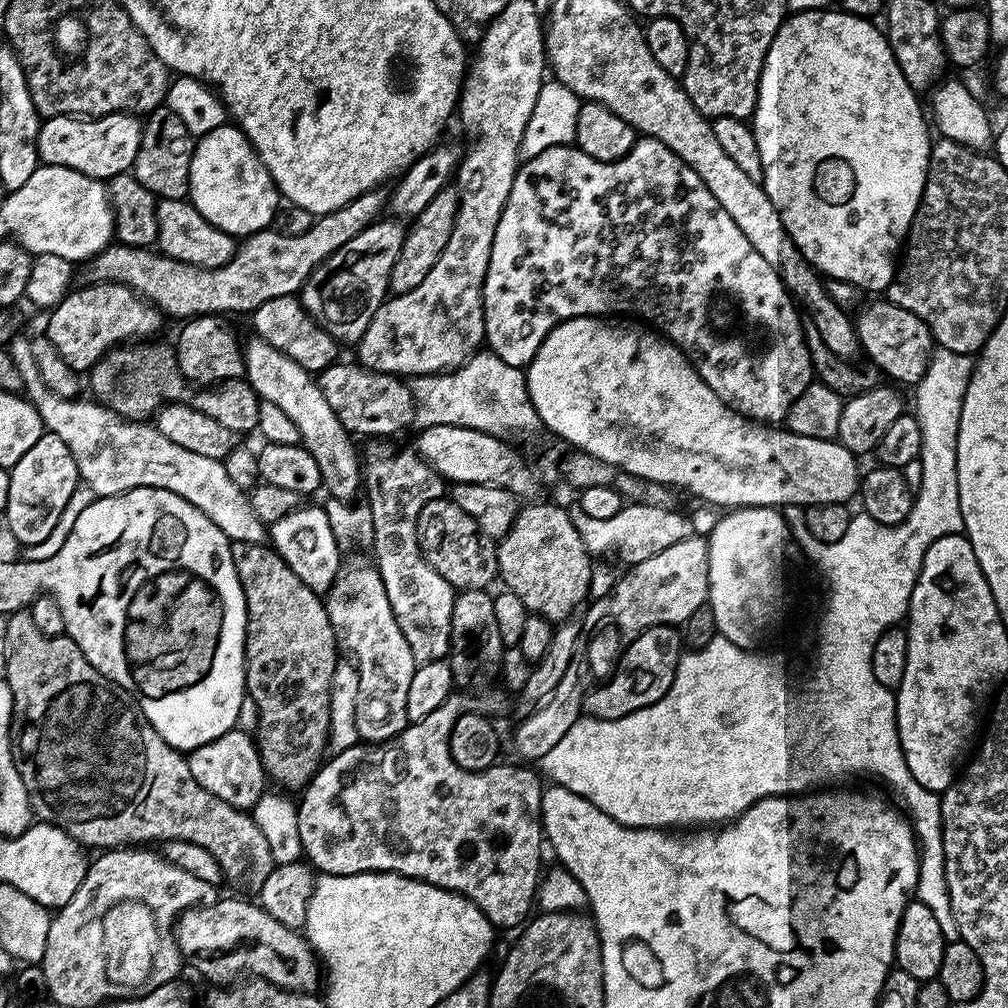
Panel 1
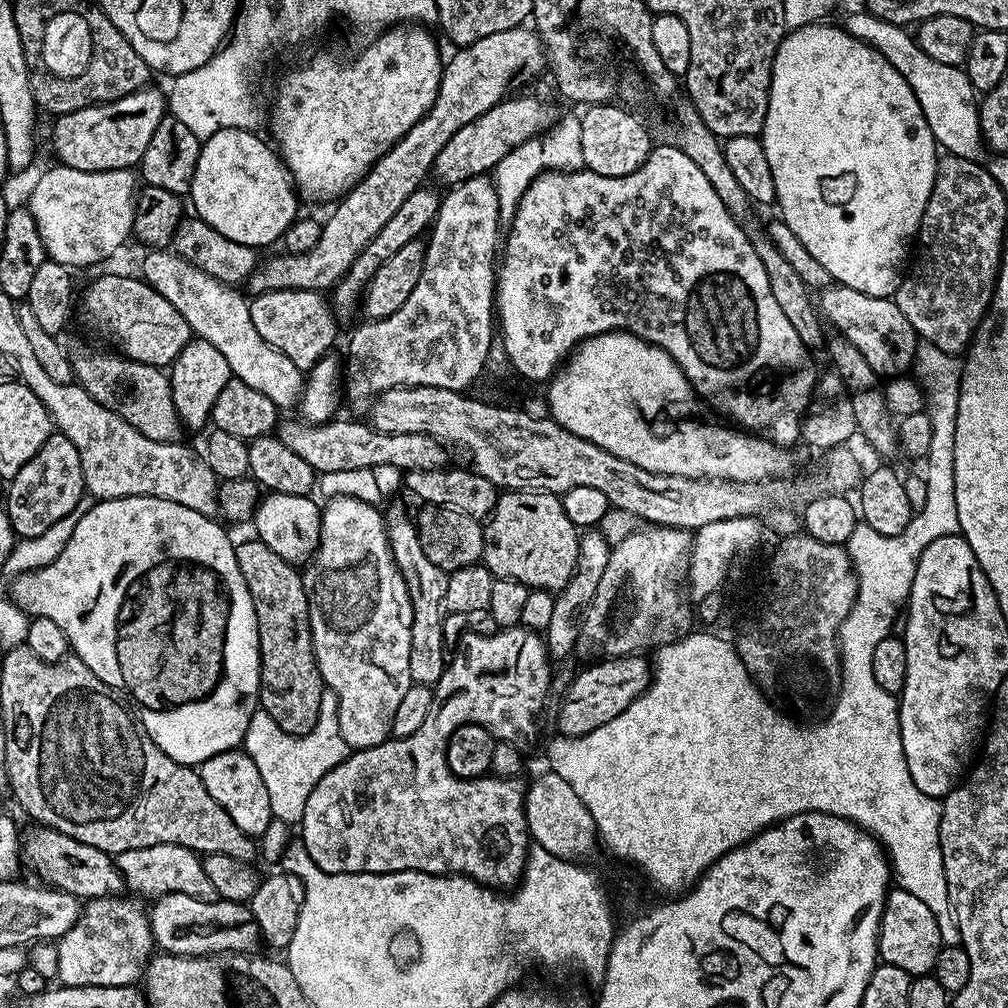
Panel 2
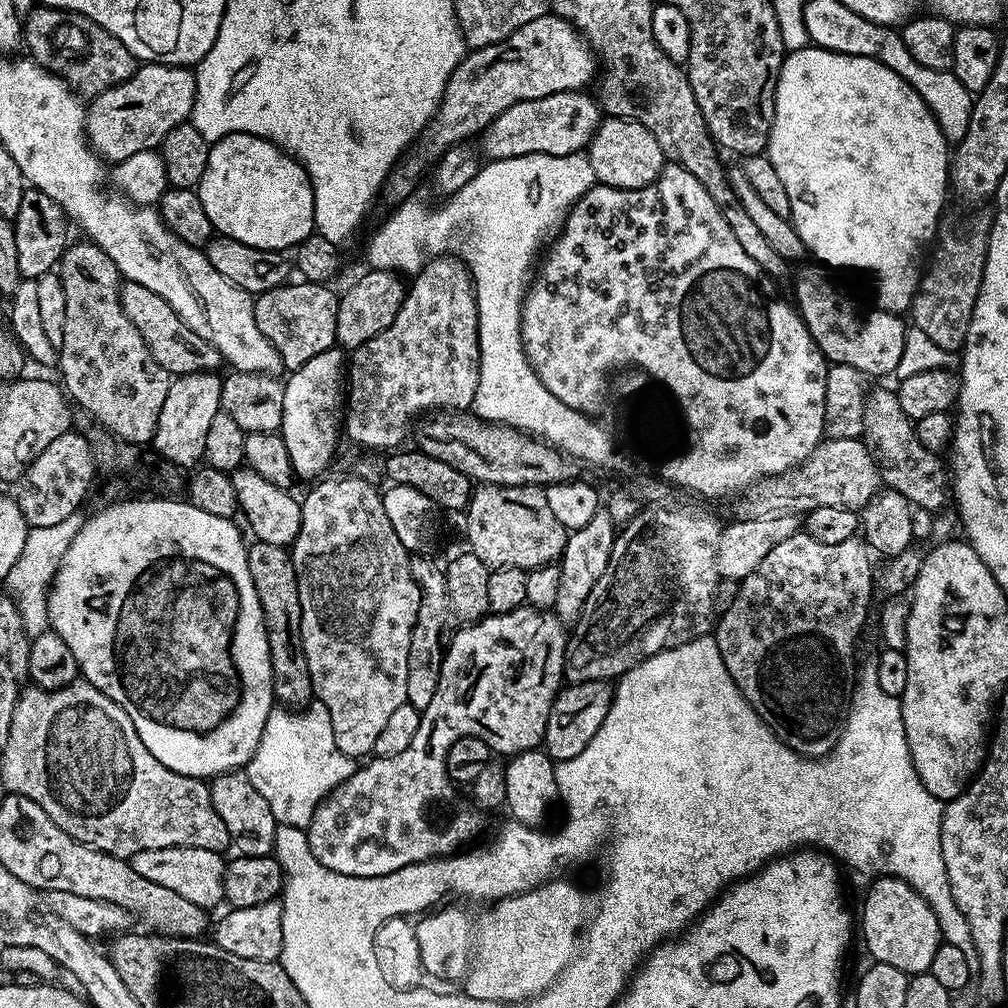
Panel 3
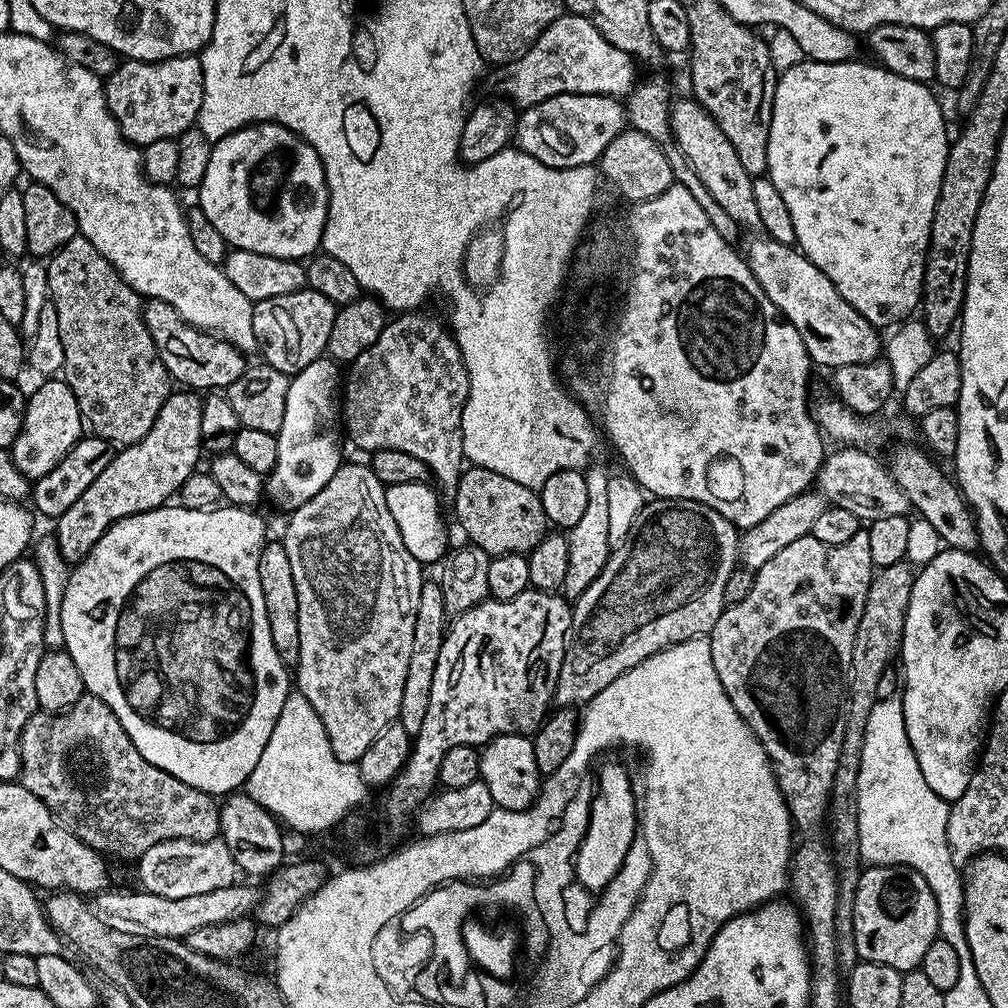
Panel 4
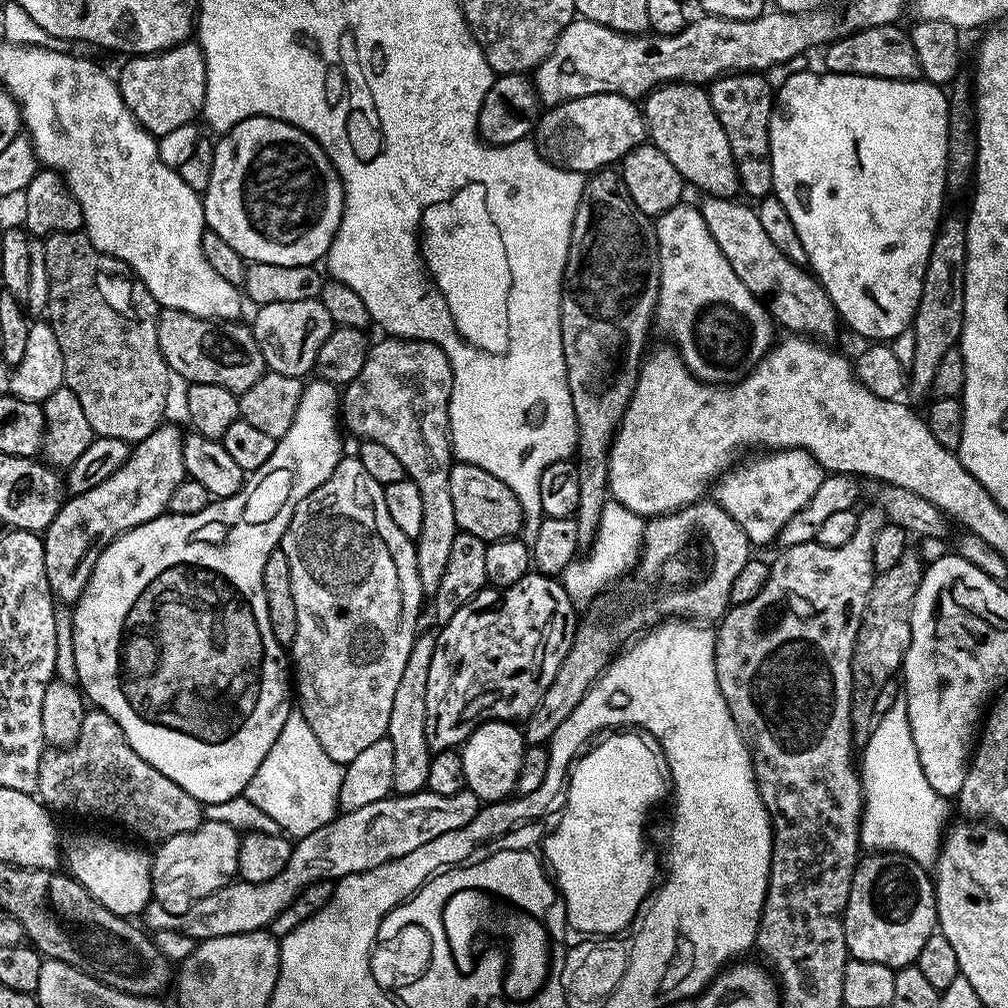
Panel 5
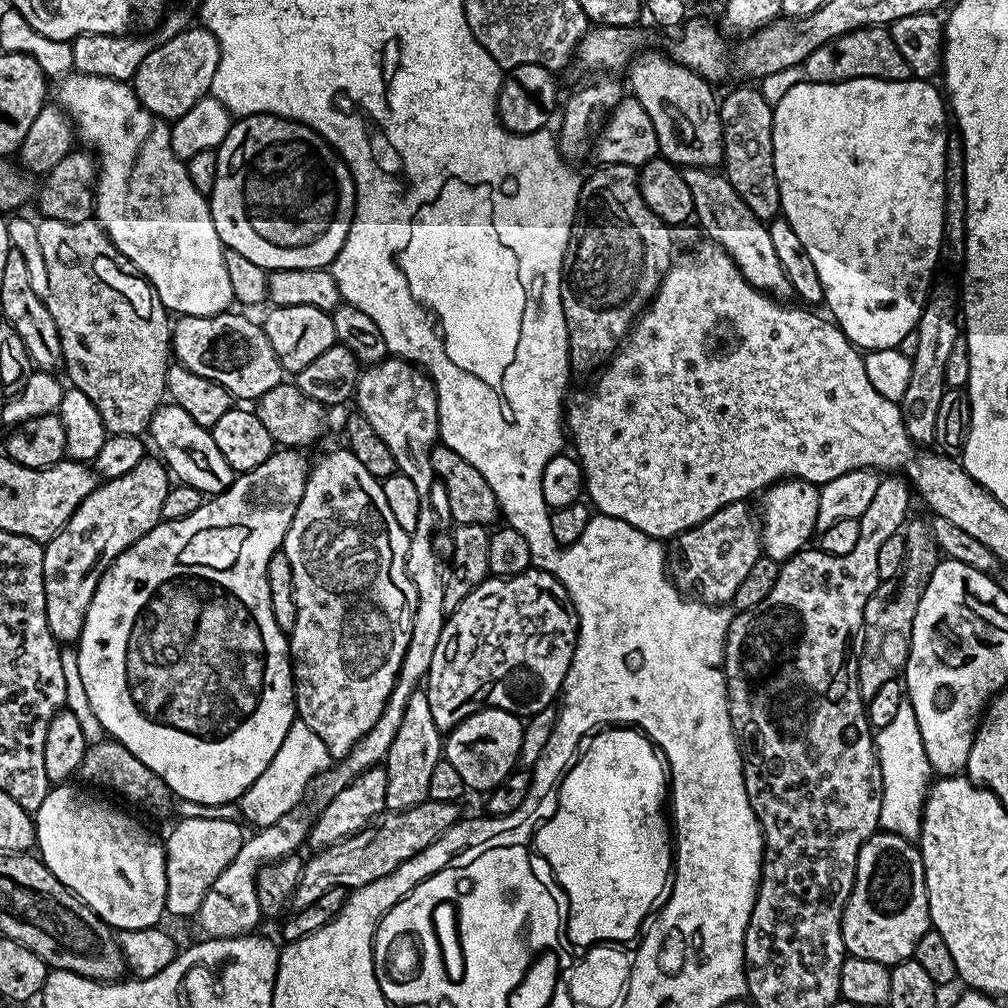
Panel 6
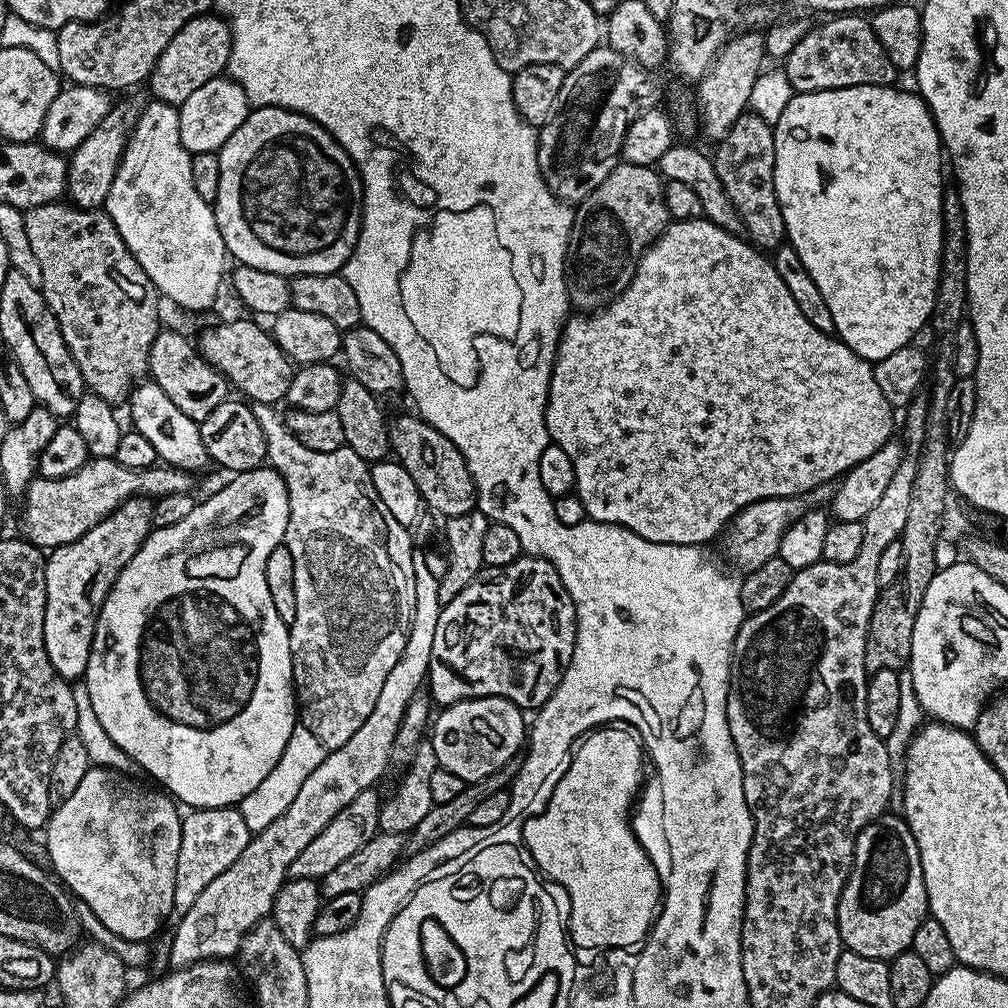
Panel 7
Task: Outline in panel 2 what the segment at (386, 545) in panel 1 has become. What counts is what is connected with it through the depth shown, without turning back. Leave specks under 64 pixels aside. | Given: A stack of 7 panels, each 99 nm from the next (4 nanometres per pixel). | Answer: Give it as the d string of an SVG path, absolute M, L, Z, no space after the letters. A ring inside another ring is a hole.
M400 504L386 508L384 525L388 528L388 541L394 562L404 575L412 599L412 637L410 638L410 678L413 684L435 686L446 667L444 656L444 595L448 576L422 551L422 542L416 533L413 517Z

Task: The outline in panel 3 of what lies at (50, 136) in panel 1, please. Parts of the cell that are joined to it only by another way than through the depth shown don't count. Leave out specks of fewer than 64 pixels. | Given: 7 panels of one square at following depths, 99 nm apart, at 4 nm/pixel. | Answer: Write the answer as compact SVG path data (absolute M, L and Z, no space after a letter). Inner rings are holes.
M141 63L126 82L91 97L84 117L88 143L104 162L119 162L130 154L142 154L142 150L159 149L166 134L191 117L195 97L196 74L191 67Z

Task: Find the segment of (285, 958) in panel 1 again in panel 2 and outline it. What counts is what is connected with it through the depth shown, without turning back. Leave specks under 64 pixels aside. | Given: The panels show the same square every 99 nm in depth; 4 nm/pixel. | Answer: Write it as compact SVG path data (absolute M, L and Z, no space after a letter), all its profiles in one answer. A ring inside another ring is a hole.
M167 893L155 897L150 923L152 938L157 949L172 952L176 956L218 956L221 952L238 952L248 954L253 951L255 944L261 943L260 927L252 917L252 909L247 903L235 904L229 900L218 899L206 902L198 898L190 898L190 894Z

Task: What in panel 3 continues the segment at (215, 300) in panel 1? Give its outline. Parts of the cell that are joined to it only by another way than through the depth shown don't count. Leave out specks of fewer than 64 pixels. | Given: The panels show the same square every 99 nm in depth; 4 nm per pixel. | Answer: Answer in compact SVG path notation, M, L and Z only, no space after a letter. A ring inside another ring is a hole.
M545 14L534 18L534 22L526 22L526 26L514 30L514 34L510 34L502 42L491 44L485 48L471 49L461 60L460 65L456 67L454 74L450 74L444 96L440 99L440 109L436 112L431 125L425 128L419 137L418 149L420 148L420 152L413 151L411 154L405 155L388 175L386 196L388 192L392 202L403 202L409 199L413 195L412 187L415 186L416 179L423 174L424 167L426 167L426 172L429 165L439 160L450 146L479 137L485 128L492 125L494 118L498 118L498 114L510 110L510 106L534 98L546 98L550 94L559 92L587 89L589 87L587 84L591 80L593 83L597 72L598 61L592 49L588 47L587 40L573 28L568 20L563 20L561 16L555 14Z

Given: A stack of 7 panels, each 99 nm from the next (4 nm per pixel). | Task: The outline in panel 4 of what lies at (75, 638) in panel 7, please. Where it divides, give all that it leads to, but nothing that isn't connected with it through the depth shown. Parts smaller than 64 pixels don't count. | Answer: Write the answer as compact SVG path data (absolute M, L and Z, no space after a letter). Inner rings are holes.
M173 391L158 410L154 426L137 444L121 447L113 455L110 466L90 482L90 486L55 521L54 535L65 563L75 566L88 557L94 542L106 534L114 522L146 510L165 507L179 493L182 482L197 471L202 457L202 399L195 391Z

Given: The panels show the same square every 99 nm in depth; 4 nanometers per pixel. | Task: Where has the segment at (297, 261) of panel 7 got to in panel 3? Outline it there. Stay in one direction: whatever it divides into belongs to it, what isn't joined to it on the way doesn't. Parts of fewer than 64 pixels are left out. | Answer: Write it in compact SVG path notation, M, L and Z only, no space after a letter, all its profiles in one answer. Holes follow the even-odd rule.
M235 132L215 141L208 149L206 170L200 179L198 191L202 207L205 208L213 229L220 236L246 242L246 246L254 246L258 250L284 252L295 249L307 236L313 235L316 227L314 194L306 170L283 148L260 136Z

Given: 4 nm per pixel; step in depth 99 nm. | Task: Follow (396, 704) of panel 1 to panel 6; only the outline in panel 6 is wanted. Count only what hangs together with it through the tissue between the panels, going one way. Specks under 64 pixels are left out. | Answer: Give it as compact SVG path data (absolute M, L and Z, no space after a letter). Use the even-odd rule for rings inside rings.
M347 450L332 452L321 458L317 464L311 465L306 490L302 494L302 502L298 502L298 510L290 522L290 530L284 539L282 550L286 558L290 558L290 570L294 574L294 598L298 618L294 622L294 630L290 634L290 655L292 657L292 685L296 691L296 715L306 722L322 742L326 742L326 750L333 758L350 754L350 750L378 722L386 702L396 685L398 670L402 666L402 658L406 654L406 646L410 642L410 630L414 626L414 610L416 609L416 591L408 577L406 558L408 557L408 538L410 533L398 526L398 521L386 503L384 485L354 454Z

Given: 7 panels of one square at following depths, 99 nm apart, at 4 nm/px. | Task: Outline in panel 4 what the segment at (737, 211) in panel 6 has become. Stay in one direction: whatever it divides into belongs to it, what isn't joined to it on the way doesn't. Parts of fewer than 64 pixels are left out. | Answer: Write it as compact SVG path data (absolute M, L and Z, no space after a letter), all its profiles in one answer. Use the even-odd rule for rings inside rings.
M759 239L748 244L746 259L750 270L754 278L758 278L758 286L762 286L766 298L770 298L784 318L792 323L794 330L798 330L813 365L820 367L821 364L827 370L835 370L847 364L873 363L881 355L881 333L876 325L866 322L866 318L862 318L862 314L858 314L858 310L854 310L854 306L850 306L842 294L838 294L834 282L830 282L830 278L826 278L826 274L822 274L822 270L818 270L818 266L814 266L814 262L810 262L803 252L777 240Z

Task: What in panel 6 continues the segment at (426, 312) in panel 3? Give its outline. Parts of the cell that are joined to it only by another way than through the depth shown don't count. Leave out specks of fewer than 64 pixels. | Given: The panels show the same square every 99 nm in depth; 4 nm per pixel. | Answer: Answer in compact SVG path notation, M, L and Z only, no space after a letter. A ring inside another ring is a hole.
M389 358L367 365L361 371L354 397L355 411L374 426L374 434L386 442L386 450L394 454L399 475L410 478L422 498L428 498L434 488L432 449L438 443L438 398L432 380L408 360ZM428 502L421 503L418 510L418 526L408 538L408 557L406 558L406 570L410 582L416 591L416 609L414 610L414 626L410 630L410 642L406 646L406 654L402 658L402 666L398 670L398 678L378 722L374 724L369 732L358 741L350 750L350 754L339 757L338 762L326 772L321 772L312 781L310 789L310 800L316 803L315 807L321 809L326 807L334 794L346 790L358 774L366 770L383 765L384 759L388 757L390 742L394 742L394 734L398 734L398 725L402 722L402 714L406 714L406 702L410 702L410 694L414 694L425 681L430 670L430 661L434 658L434 650L438 646L438 638L442 638L446 613L446 590L444 582L446 579L445 569L440 569L440 556L436 553L436 544L432 539L436 536L436 508Z

